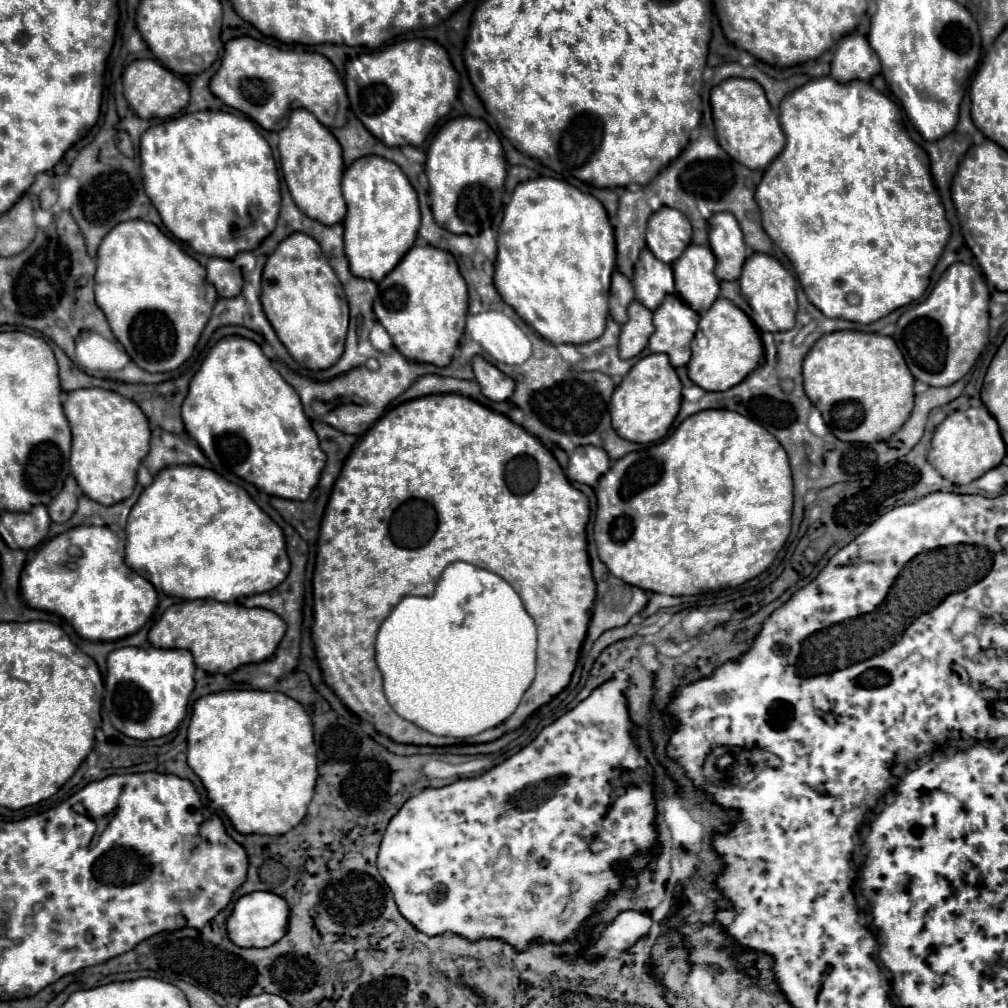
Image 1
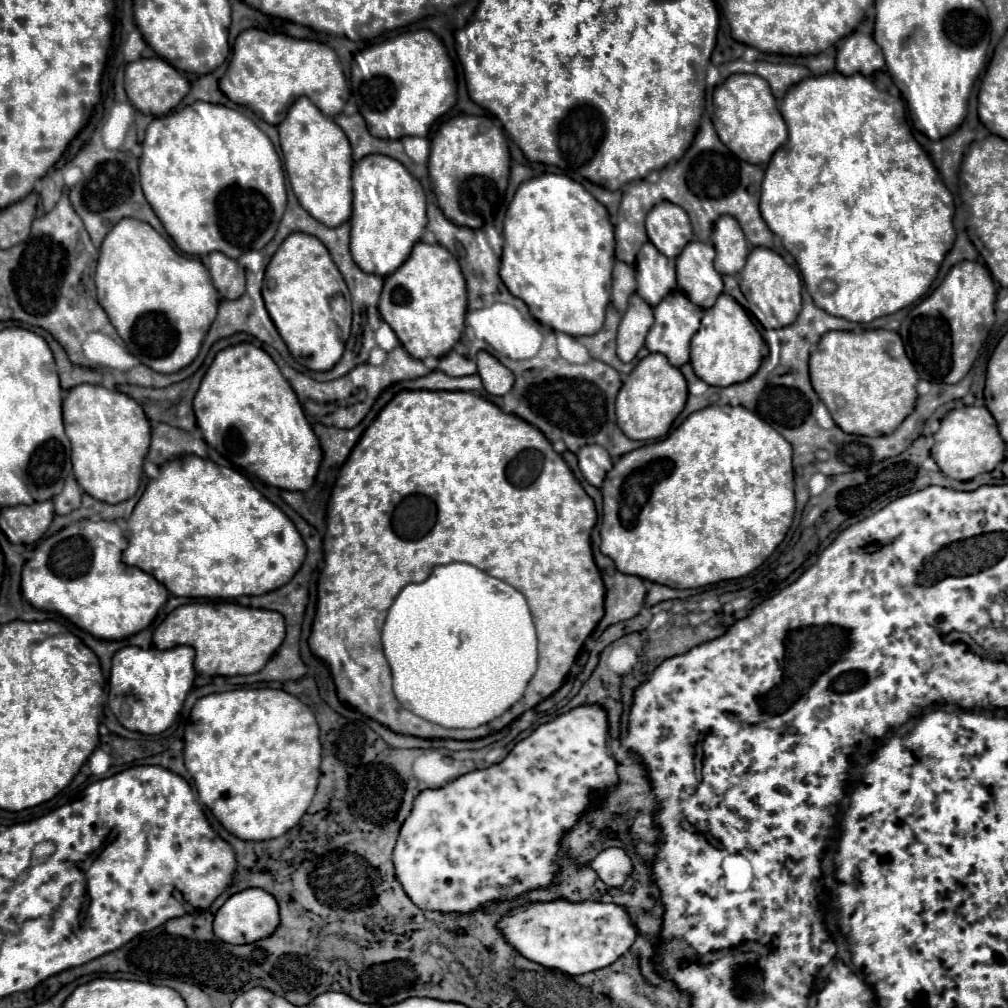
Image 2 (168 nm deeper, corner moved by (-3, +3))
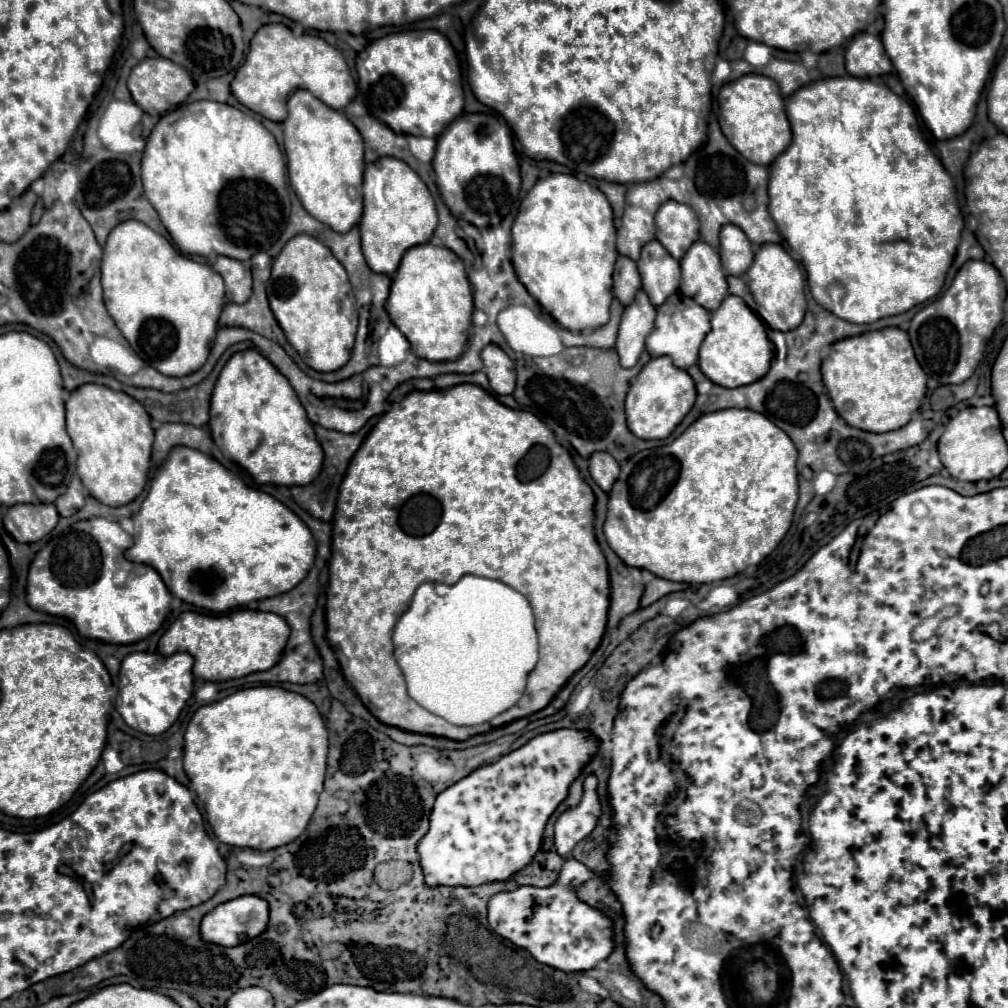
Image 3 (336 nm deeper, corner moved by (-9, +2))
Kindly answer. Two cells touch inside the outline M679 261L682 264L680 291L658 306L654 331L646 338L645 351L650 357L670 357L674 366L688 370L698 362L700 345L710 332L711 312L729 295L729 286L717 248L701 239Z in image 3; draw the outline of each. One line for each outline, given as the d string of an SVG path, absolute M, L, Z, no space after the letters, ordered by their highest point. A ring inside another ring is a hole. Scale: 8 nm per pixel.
M699 239L679 261L682 264L679 290L708 312L717 310L729 295L717 248Z
M682 291L674 293L658 306L654 331L646 338L645 351L650 357L670 357L674 366L688 370L698 362L700 345L710 332L710 318L711 312L695 303L694 299L683 295Z

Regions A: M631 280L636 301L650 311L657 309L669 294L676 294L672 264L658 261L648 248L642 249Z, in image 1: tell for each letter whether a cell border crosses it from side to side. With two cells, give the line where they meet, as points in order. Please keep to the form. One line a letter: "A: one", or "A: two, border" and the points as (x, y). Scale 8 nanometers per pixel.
A: one

